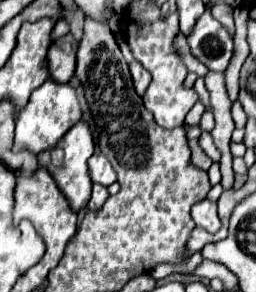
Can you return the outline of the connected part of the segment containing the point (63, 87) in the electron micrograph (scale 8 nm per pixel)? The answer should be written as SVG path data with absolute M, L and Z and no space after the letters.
M46 80L40 88L36 88L28 100L28 104L20 110L16 118L16 150L30 150L40 154L44 150L52 150L56 142L82 118L80 104L76 98L76 90L70 84L58 84L54 80Z

